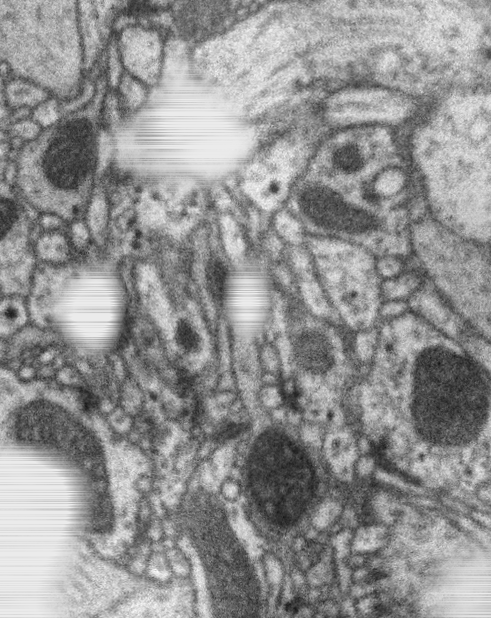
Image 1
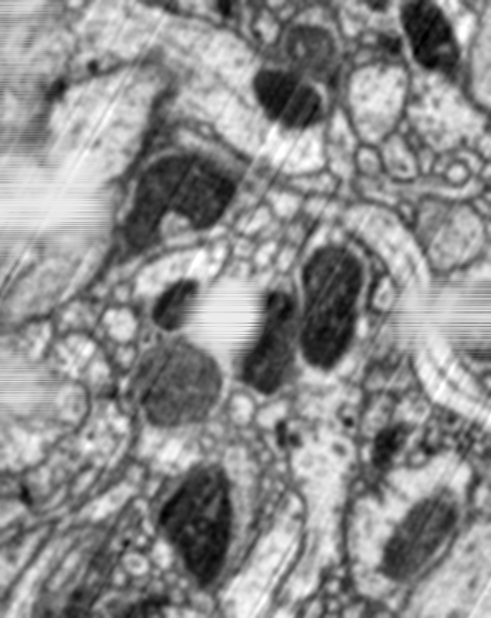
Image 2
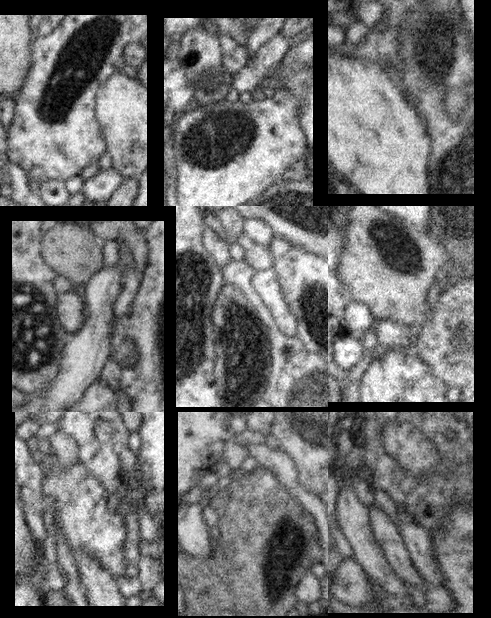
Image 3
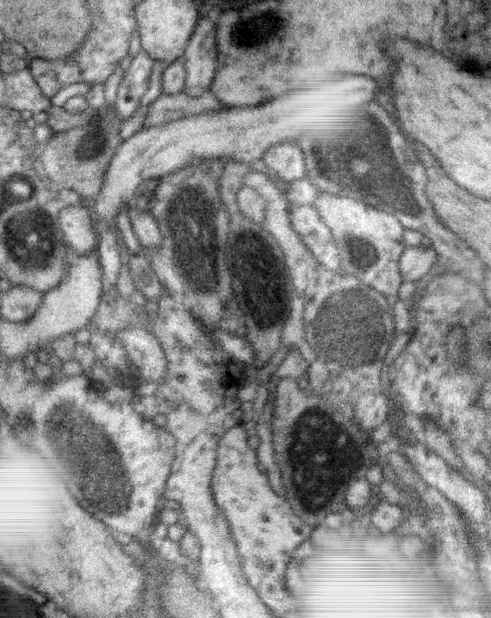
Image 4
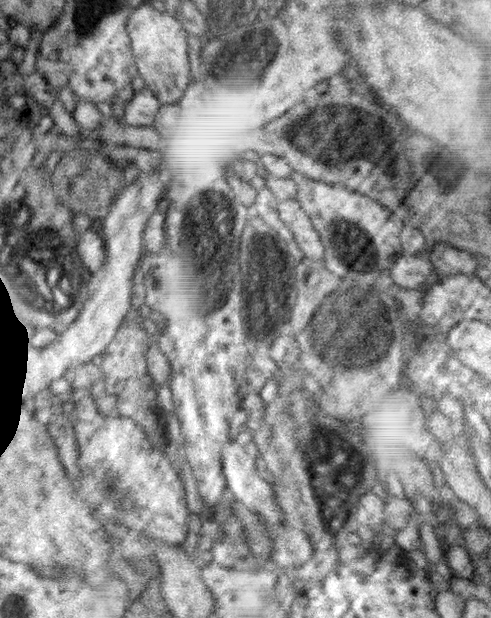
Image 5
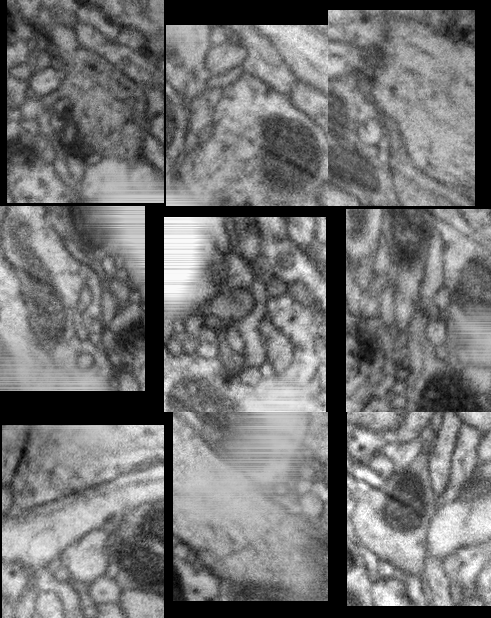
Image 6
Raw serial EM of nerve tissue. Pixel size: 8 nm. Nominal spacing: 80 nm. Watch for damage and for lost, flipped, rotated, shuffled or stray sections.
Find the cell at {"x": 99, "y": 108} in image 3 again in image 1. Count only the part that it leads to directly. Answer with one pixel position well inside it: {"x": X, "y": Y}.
{"x": 141, "y": 52}

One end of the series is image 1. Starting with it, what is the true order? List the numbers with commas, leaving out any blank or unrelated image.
1, 6, 4, 2, 5, 3

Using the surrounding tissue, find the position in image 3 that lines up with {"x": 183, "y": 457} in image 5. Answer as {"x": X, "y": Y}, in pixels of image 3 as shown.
{"x": 142, "y": 503}

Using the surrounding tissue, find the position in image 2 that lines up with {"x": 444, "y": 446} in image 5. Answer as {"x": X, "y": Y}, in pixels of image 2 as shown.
{"x": 97, "y": 504}

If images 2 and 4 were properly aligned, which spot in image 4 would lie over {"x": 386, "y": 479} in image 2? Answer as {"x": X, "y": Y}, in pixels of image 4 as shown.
{"x": 130, "y": 418}

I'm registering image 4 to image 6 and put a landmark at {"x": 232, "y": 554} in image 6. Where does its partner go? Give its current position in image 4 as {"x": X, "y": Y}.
{"x": 100, "y": 617}

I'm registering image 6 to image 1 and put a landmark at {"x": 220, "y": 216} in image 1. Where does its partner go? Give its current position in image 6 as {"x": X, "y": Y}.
{"x": 48, "y": 595}

